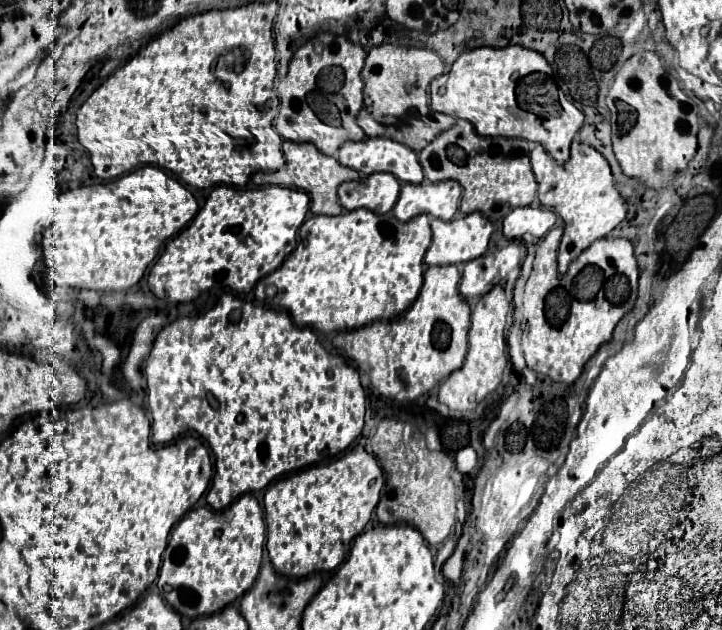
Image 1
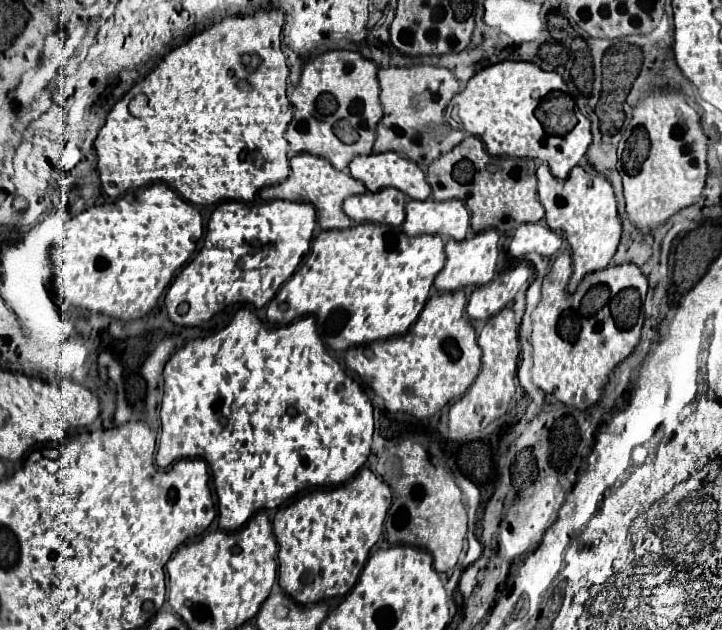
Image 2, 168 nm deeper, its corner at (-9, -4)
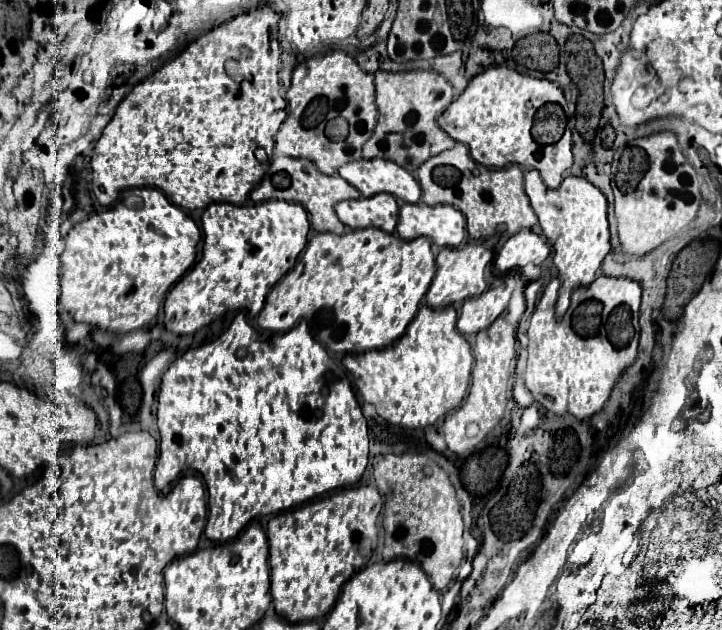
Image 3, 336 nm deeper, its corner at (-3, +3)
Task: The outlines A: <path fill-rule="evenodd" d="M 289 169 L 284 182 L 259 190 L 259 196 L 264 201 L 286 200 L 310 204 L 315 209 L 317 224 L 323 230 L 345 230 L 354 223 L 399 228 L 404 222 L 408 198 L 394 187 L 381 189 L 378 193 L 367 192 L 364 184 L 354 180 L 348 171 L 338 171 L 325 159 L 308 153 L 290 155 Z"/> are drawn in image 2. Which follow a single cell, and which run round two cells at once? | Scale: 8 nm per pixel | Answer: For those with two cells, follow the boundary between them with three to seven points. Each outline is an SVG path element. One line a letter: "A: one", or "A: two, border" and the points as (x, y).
A: two, border (366, 192), (350, 195), (342, 203), (341, 209), (354, 222)

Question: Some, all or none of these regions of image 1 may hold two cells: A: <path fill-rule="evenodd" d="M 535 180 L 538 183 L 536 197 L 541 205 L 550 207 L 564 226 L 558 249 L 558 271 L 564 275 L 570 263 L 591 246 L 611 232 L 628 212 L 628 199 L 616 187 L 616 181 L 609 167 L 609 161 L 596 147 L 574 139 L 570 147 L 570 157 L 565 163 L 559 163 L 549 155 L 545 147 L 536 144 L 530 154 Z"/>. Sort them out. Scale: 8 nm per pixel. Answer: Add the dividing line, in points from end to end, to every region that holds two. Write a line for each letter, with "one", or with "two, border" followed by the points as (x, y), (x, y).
A: one

